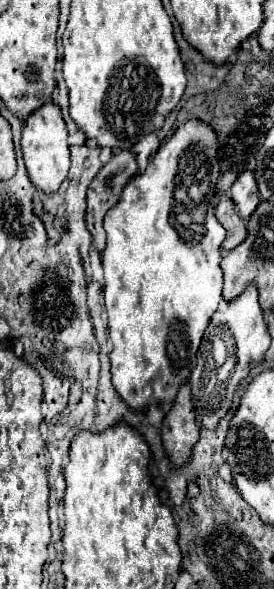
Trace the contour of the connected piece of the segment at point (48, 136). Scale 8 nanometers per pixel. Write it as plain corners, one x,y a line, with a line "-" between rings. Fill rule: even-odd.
56,104
42,106
40,110
36,110
36,114
32,114
32,118
28,118
28,122
24,124
24,130
22,130
22,154
24,154
30,182
38,190
42,190
46,194
54,194
60,188
60,184
64,182
68,168
70,168
68,130
62,120
62,112

